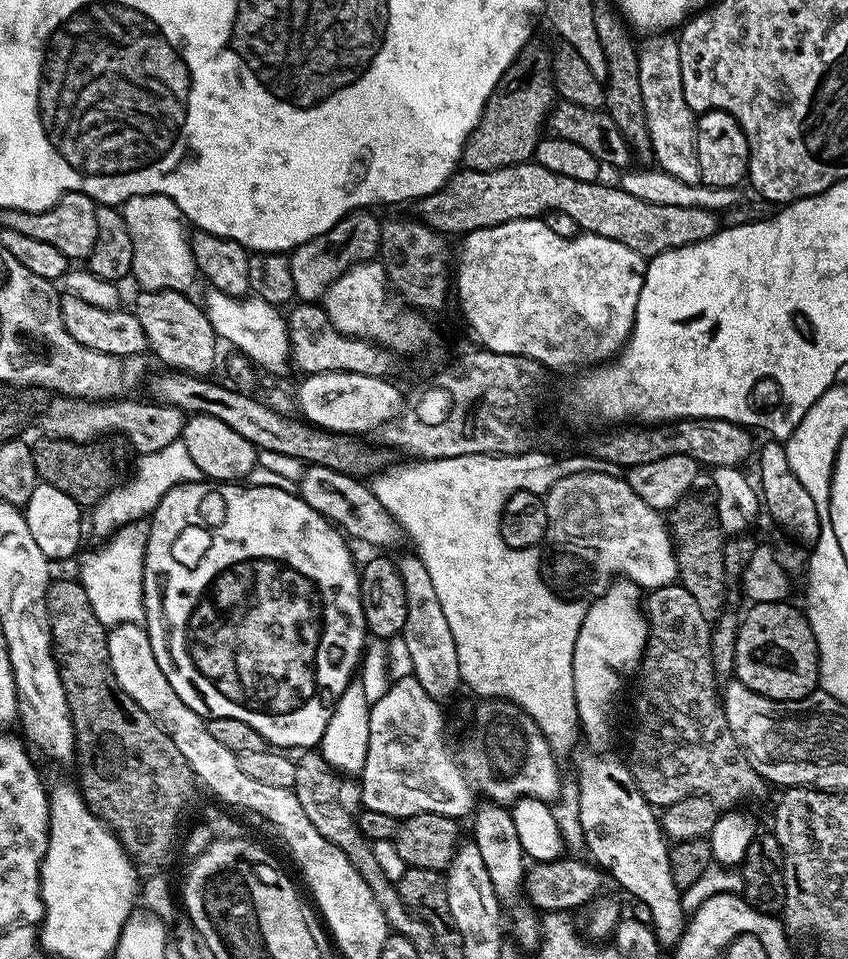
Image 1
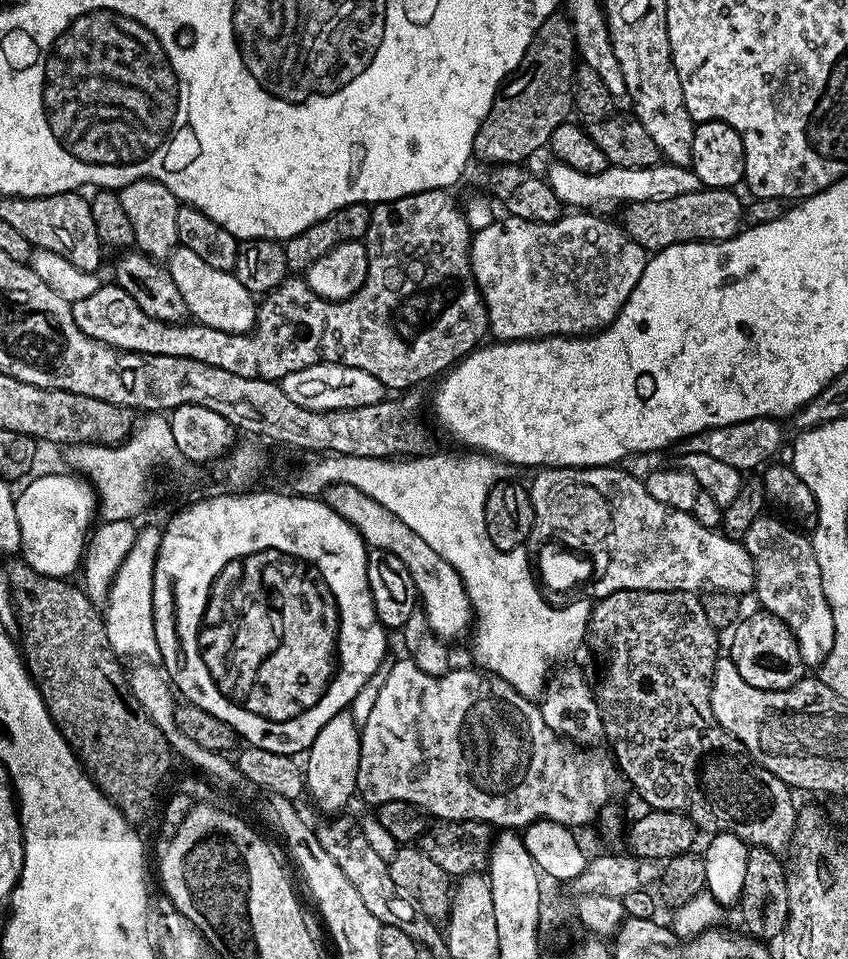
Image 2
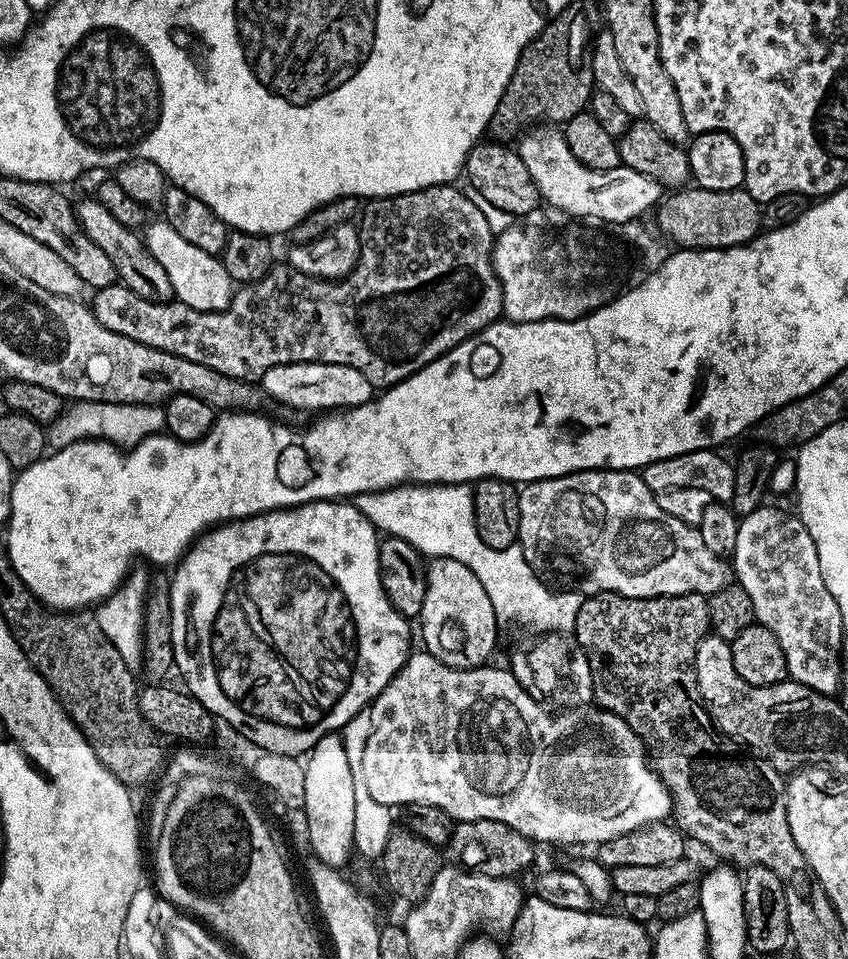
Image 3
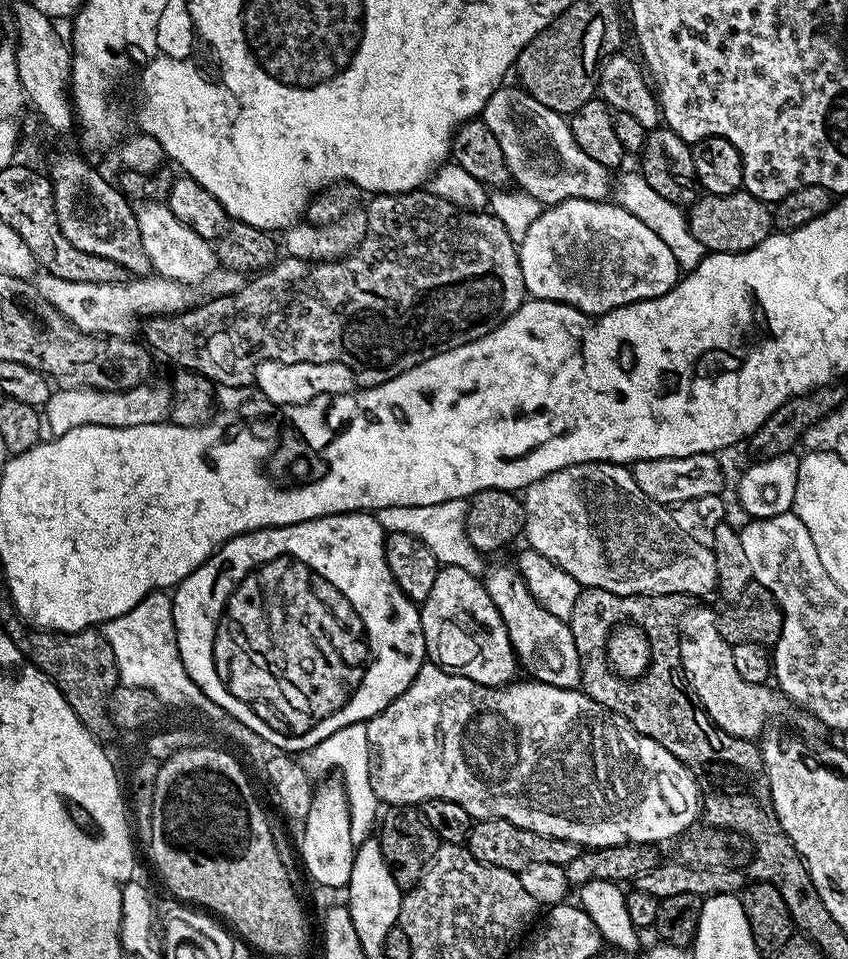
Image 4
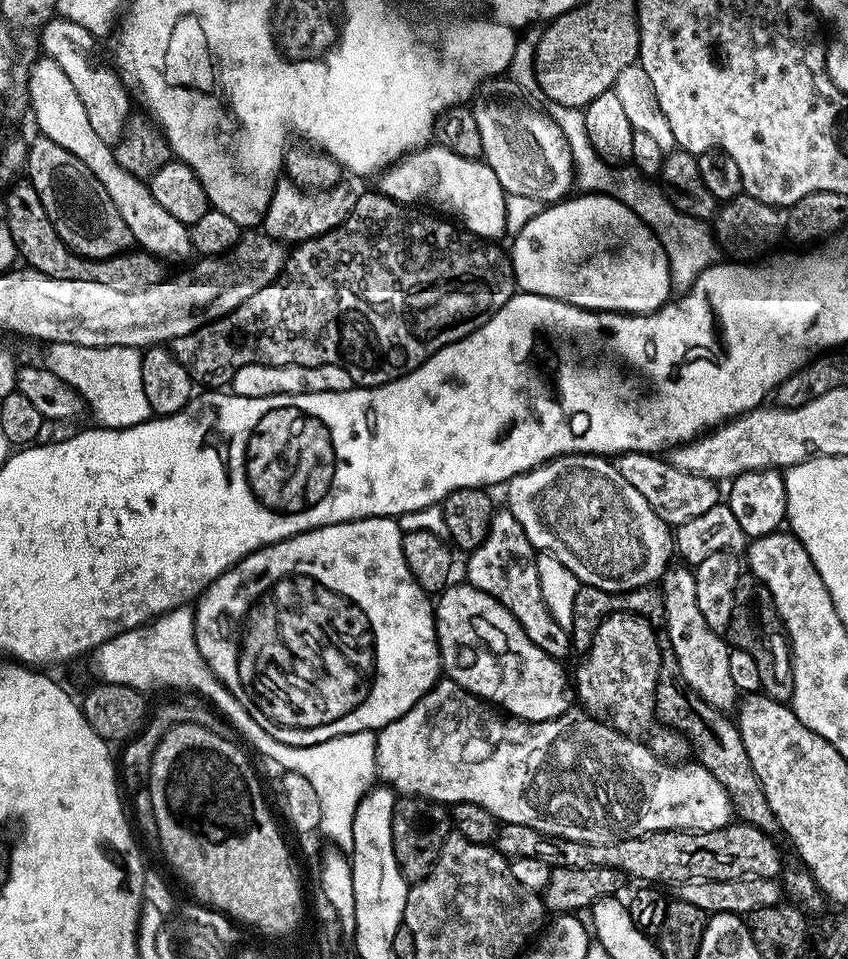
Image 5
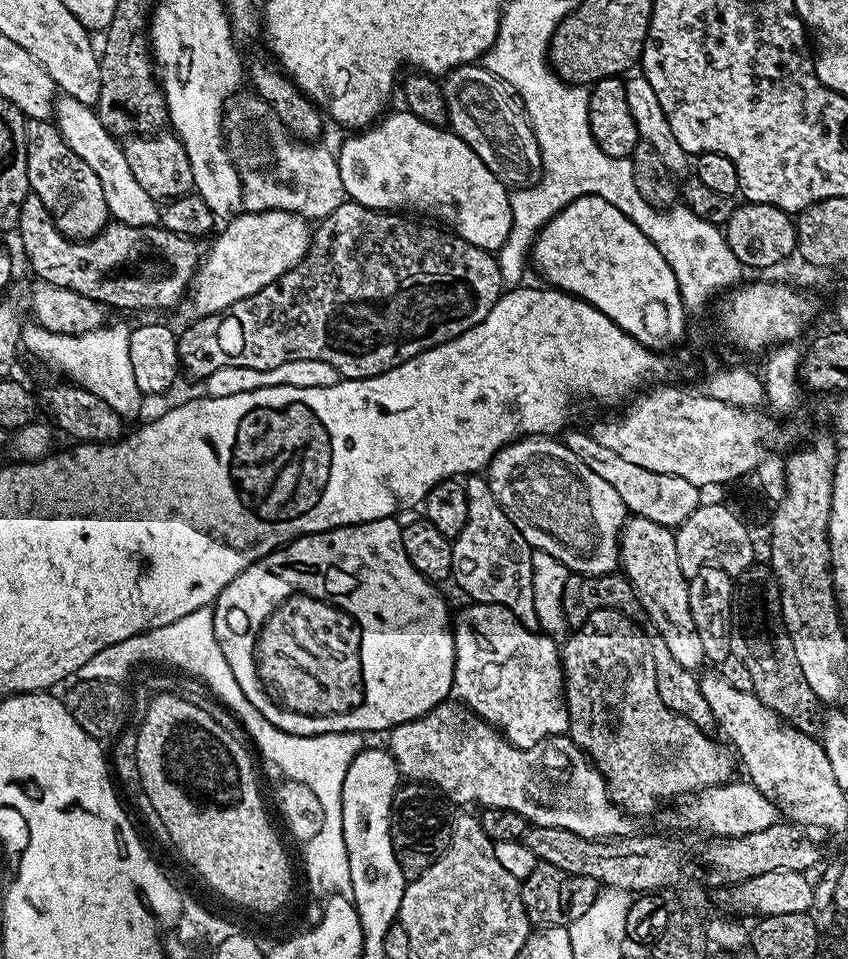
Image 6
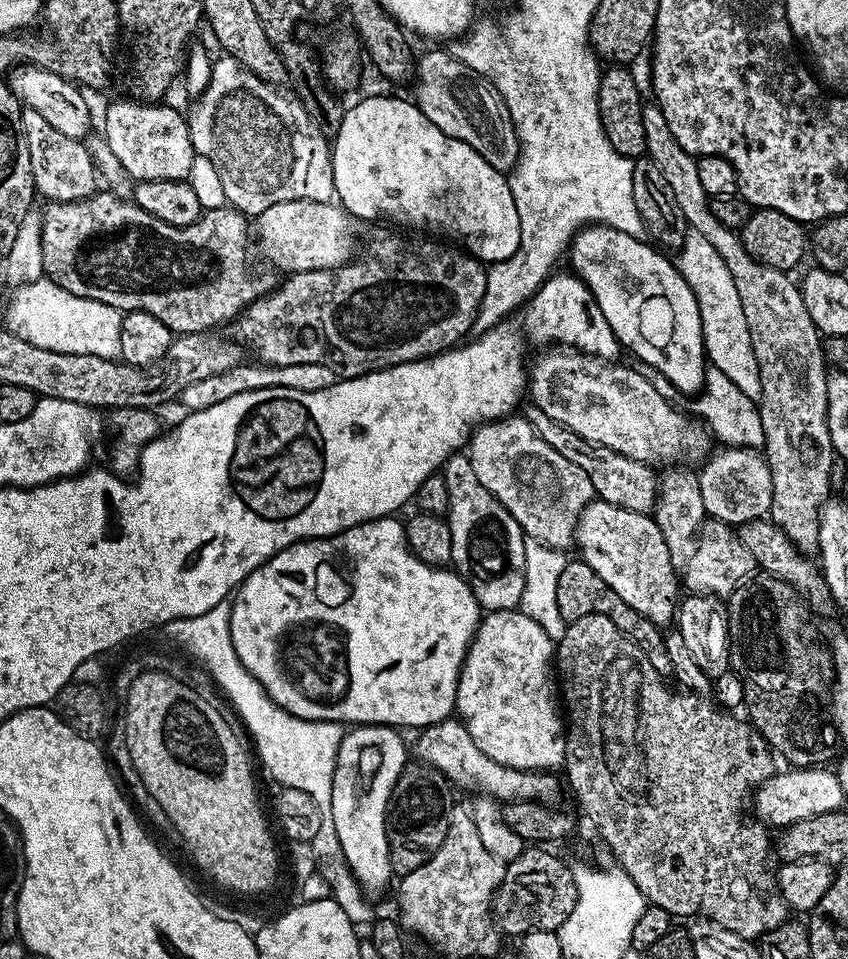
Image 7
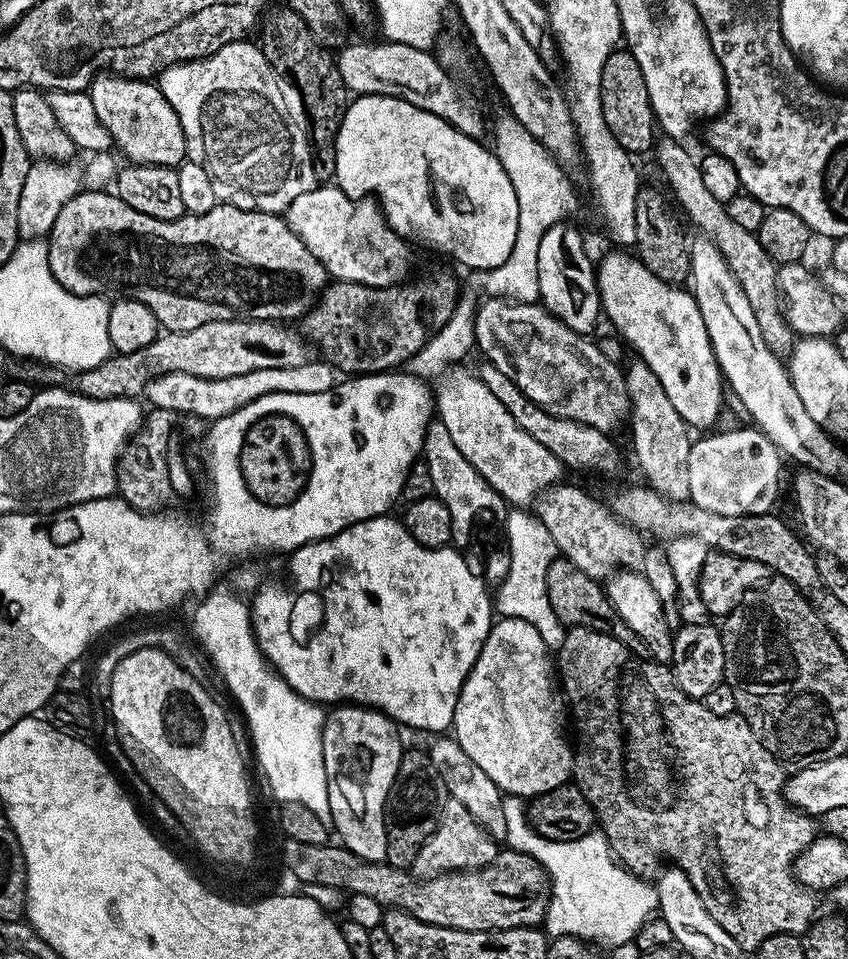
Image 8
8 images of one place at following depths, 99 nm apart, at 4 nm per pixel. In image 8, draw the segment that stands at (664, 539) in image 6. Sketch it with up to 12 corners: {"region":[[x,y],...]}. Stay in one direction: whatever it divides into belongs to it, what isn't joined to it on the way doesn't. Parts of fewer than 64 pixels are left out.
{"region":[[561,482],[534,504],[559,555],[597,582],[643,565],[641,533]]}

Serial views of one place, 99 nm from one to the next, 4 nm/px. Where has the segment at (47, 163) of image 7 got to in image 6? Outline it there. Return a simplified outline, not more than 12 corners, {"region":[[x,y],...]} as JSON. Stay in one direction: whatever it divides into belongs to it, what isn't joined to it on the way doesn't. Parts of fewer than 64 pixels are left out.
{"region":[[51,119],[26,123],[28,187],[70,240],[110,222],[98,174]]}

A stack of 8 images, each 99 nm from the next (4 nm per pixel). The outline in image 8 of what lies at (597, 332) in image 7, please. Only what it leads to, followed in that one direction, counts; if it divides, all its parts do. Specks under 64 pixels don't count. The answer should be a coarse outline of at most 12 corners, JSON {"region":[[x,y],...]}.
{"region":[[569,222],[538,248],[540,300],[570,330],[602,320],[594,260]]}

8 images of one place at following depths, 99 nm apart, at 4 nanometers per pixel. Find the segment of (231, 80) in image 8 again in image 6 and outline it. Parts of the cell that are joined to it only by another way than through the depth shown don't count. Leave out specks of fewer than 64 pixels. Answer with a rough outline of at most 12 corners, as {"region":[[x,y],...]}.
{"region":[[255,94],[224,110],[246,212],[319,222],[346,203],[339,159]]}

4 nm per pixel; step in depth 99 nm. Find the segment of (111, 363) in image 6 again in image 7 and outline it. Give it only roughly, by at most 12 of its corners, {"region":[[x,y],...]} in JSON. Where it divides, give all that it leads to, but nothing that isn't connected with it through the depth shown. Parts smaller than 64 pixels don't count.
{"region":[[47,278],[21,284],[6,326],[42,350],[119,357],[119,308]]}

